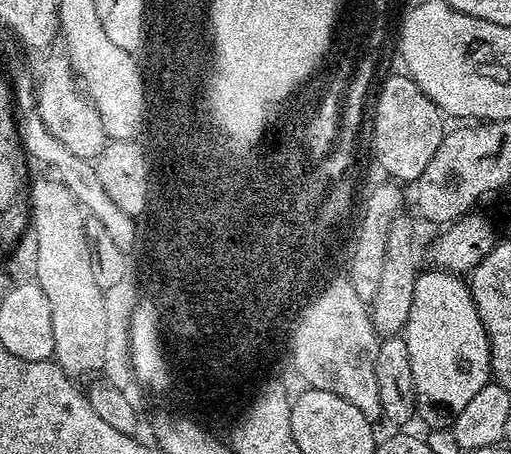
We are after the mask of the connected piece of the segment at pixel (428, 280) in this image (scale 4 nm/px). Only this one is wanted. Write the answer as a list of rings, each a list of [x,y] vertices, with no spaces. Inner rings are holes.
[[[443,269],[421,270],[414,285],[414,301],[410,301],[410,317],[403,329],[406,349],[410,349],[410,371],[414,373],[416,390],[416,415],[425,423],[425,428],[451,427],[452,423],[466,409],[474,393],[492,379],[492,358],[488,334],[478,317],[471,286],[464,283],[459,274]]]

